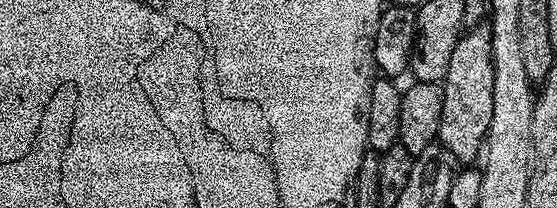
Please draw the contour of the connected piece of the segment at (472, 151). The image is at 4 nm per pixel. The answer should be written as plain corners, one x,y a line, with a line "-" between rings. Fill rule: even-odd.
487,28
472,29
461,36
460,42
454,47
454,55
450,55
450,67
446,71
442,88
442,119
440,120
439,144
446,150
453,162
472,163
481,156
490,131
490,115
494,115
494,63
492,62
492,34

